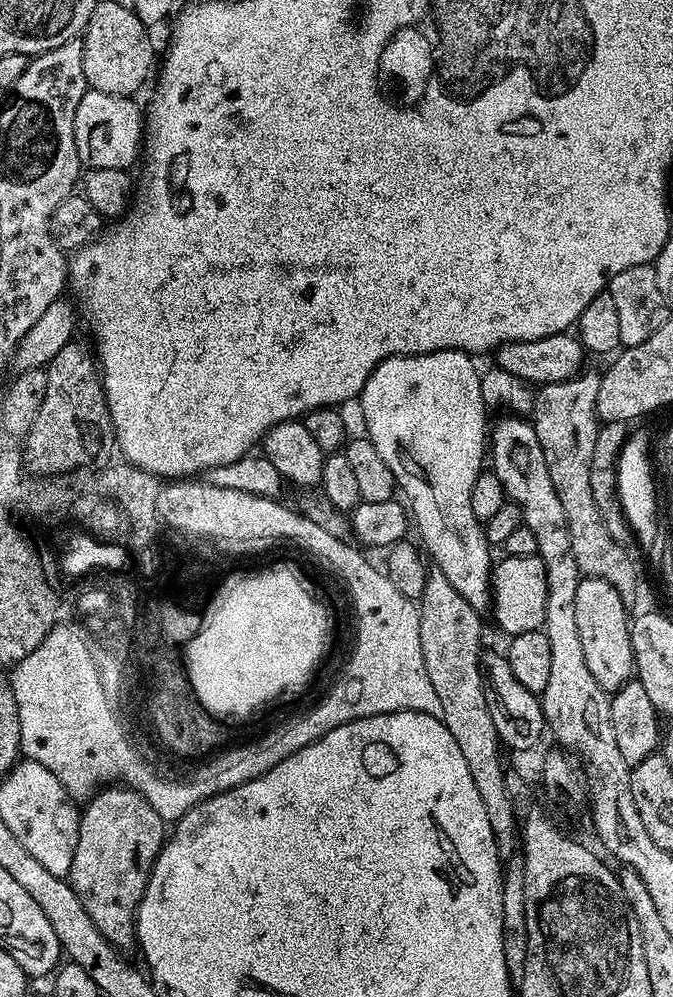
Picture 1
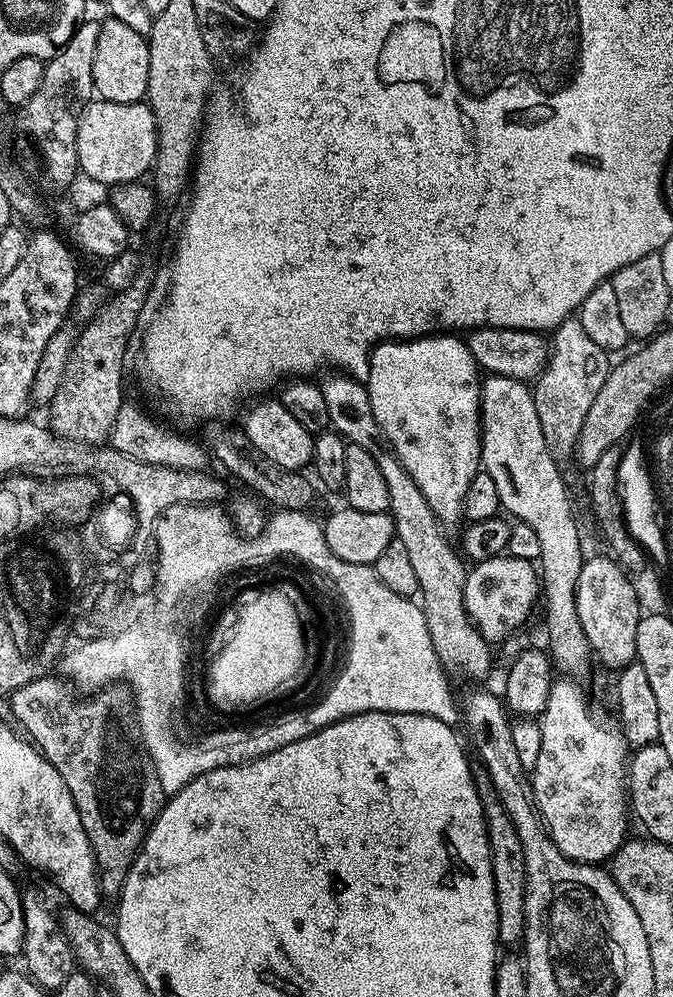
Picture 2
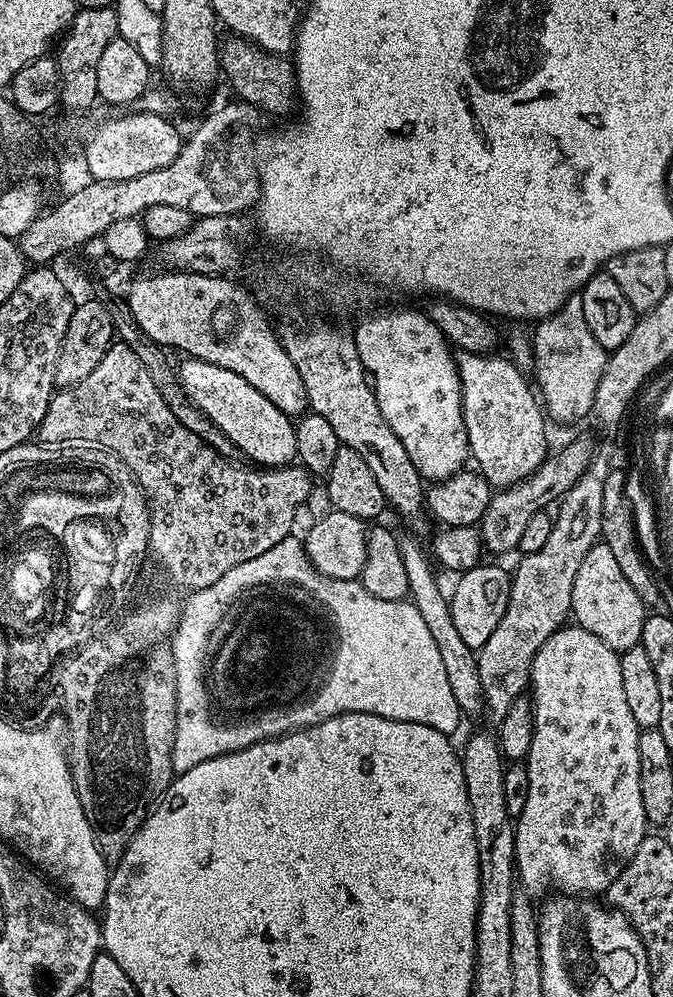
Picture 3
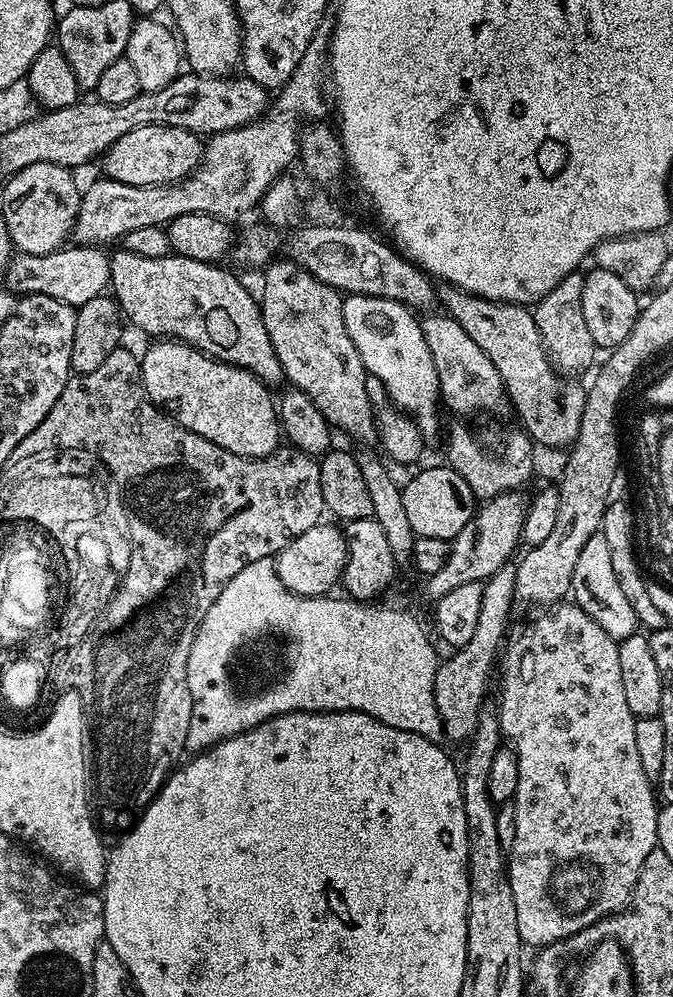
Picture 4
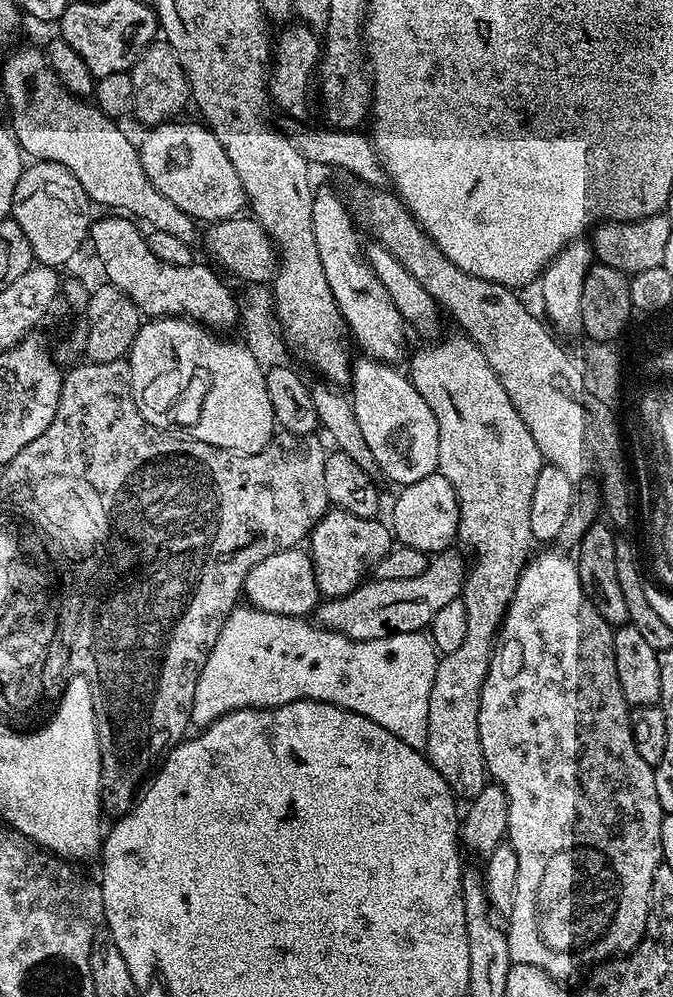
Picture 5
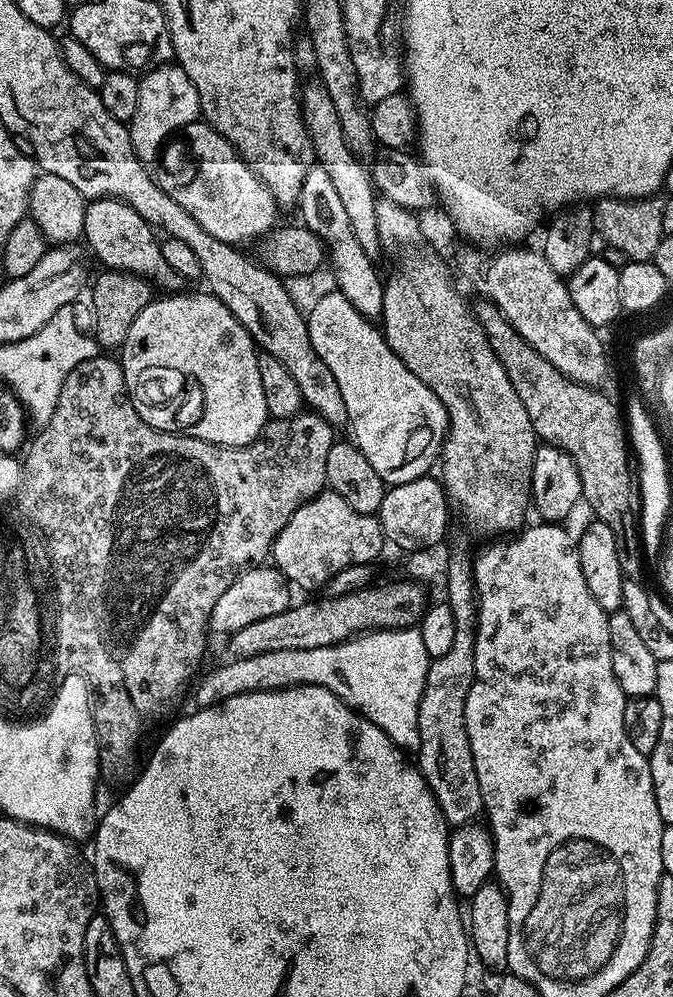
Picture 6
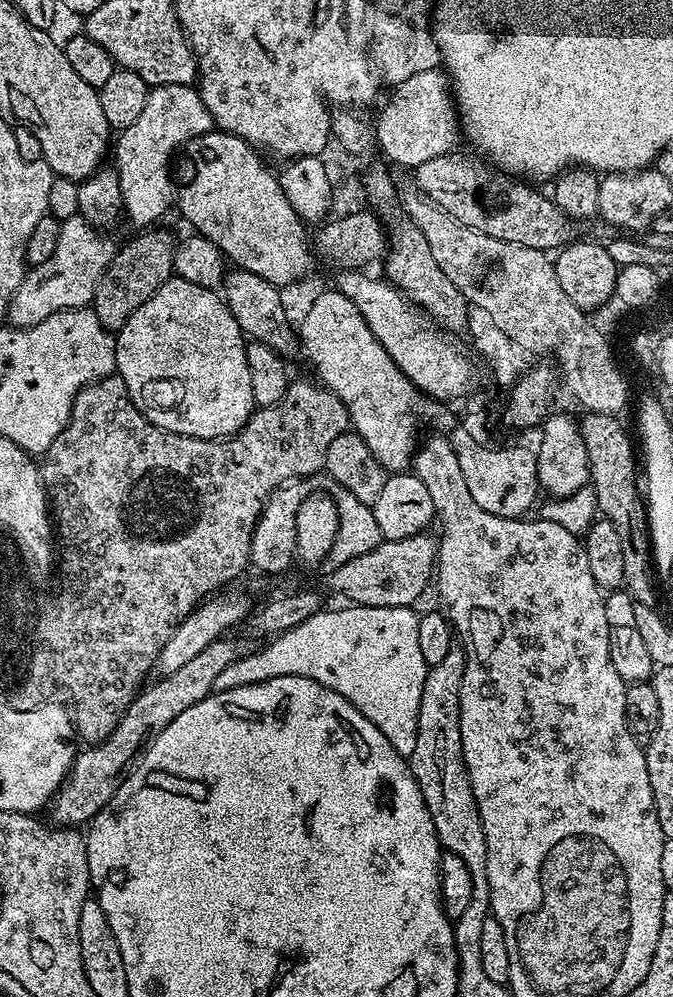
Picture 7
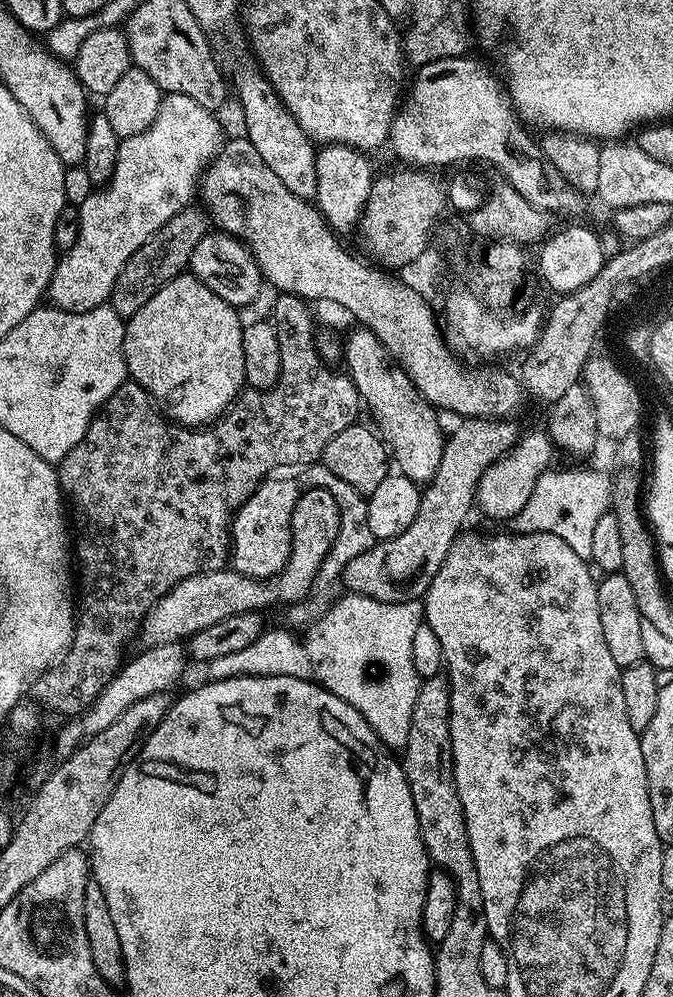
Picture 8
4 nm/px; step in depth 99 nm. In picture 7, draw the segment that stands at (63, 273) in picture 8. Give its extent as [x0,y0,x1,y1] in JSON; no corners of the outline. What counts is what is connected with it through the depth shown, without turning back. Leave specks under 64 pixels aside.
[7,84,214,328]

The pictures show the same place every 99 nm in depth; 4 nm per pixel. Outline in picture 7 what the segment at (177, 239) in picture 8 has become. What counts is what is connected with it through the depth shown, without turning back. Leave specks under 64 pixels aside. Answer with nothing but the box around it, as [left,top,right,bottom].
[92,228,176,332]

